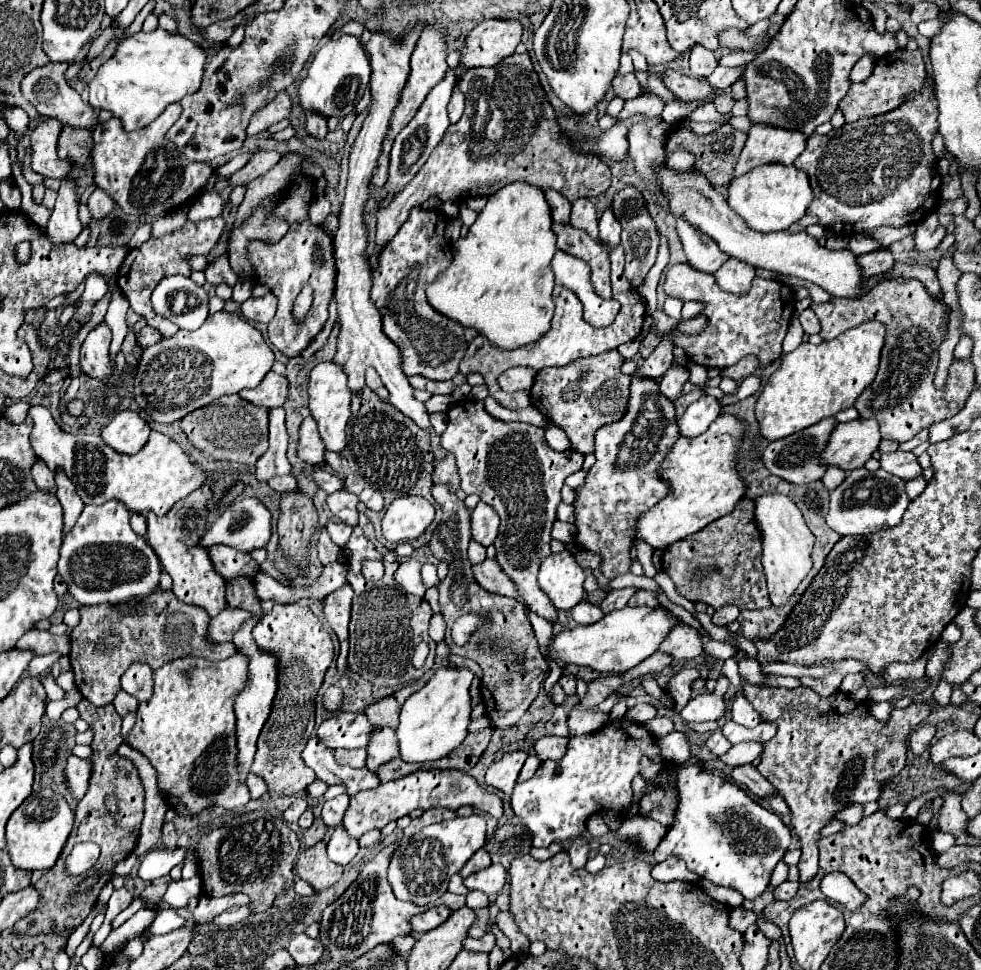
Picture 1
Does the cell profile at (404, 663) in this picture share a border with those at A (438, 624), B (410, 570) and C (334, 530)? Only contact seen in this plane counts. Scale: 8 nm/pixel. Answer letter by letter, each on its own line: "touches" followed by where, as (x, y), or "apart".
A: touches (427, 630)
B: touches (402, 586)
C: touches (349, 537)

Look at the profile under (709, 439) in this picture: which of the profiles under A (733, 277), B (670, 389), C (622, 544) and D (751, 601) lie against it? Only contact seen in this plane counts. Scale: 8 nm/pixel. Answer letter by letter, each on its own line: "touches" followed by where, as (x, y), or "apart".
A: apart
B: apart
C: touches (663, 497)
D: touches (705, 527)

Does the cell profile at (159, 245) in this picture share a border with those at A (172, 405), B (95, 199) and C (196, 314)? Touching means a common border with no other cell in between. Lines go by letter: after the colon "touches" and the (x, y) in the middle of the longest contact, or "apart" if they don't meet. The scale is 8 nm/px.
A: touches (171, 335)
B: apart
C: touches (152, 304)

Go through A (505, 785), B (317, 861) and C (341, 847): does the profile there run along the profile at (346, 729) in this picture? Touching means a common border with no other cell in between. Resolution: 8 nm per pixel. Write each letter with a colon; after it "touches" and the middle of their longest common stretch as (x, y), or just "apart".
A: apart
B: apart
C: apart

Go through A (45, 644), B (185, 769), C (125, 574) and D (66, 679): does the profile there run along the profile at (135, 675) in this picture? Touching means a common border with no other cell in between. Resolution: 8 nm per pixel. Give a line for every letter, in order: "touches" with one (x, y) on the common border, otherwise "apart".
A: apart
B: touches (152, 690)
C: apart
D: apart

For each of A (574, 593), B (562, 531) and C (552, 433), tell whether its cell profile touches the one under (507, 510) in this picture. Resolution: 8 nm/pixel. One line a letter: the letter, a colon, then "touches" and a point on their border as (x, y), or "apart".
A: touches (539, 587)
B: touches (551, 529)
C: touches (550, 445)

